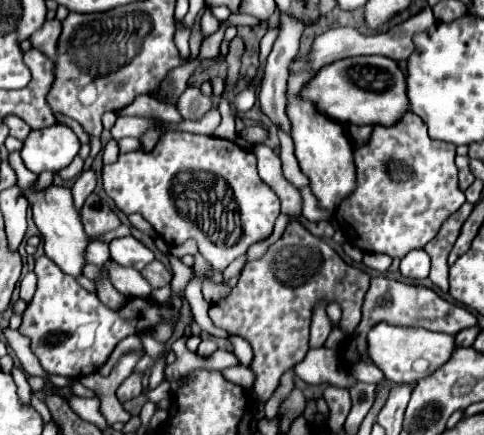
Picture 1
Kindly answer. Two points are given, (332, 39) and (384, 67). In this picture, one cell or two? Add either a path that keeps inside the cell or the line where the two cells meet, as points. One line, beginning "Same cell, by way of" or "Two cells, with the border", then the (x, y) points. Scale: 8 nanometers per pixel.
Two cells, with the border (314, 73), (325, 66), (325, 64), (353, 56), (387, 56), (387, 58), (397, 61)

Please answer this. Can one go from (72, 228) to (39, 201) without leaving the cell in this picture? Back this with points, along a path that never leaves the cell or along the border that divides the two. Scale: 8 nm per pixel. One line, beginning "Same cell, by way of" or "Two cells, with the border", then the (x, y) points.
Same cell, by way of (72, 224)

